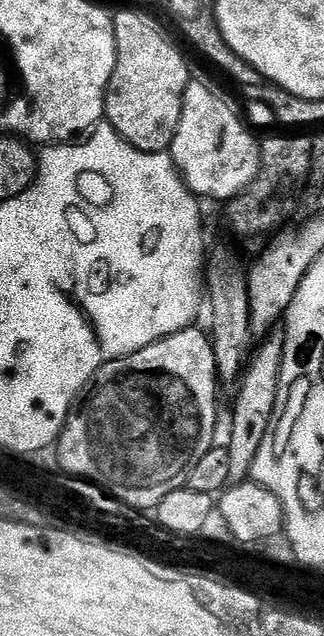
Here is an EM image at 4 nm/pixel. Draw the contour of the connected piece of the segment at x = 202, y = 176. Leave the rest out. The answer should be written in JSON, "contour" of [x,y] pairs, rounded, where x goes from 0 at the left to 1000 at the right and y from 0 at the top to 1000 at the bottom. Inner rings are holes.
{"contour":[[[605,124],[583,126],[568,145],[562,187],[549,193],[549,206],[537,212],[525,239],[543,264],[568,280],[568,289],[605,305],[608,311],[670,310],[685,319],[750,305],[799,275],[809,258],[806,230],[778,217],[778,209],[753,198],[750,187],[648,135],[627,134]]]}

